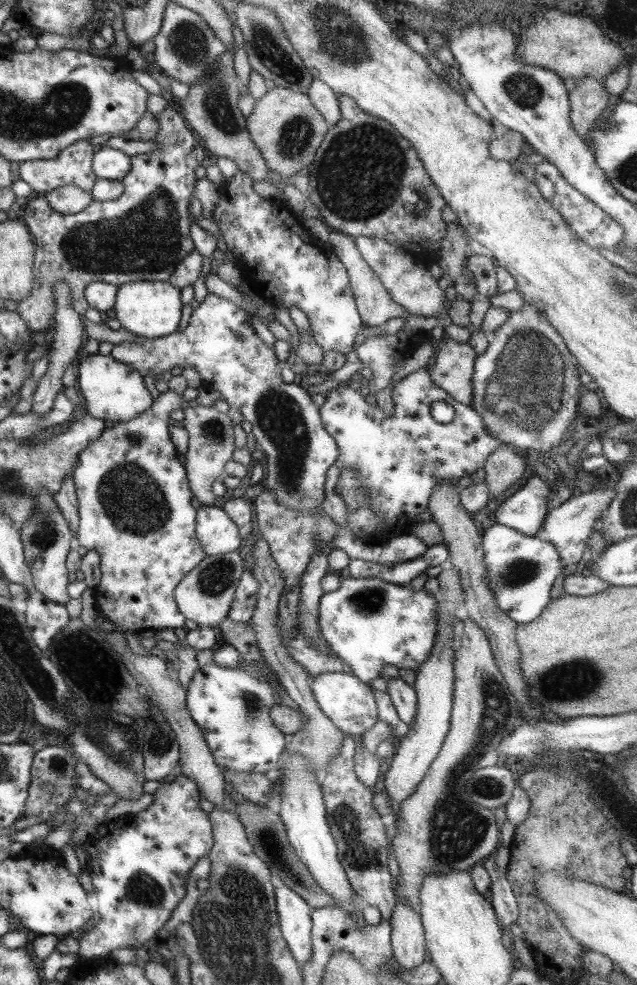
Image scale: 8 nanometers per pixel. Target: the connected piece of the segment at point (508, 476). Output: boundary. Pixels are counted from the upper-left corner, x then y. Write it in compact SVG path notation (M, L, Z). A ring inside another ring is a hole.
M501 445L494 448L485 459L484 462L484 483L488 488L488 498L497 498L501 496L511 484L515 484L523 472L525 472L525 456L521 455L519 451L510 445Z

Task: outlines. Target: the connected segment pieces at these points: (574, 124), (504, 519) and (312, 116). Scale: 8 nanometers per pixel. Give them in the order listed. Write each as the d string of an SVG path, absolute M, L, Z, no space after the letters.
M583 77L572 83L572 89L567 91L571 128L579 138L583 138L593 122L601 117L610 94L605 90L601 80L591 77Z
M536 474L529 478L525 485L496 508L496 523L512 528L523 536L536 536L548 513L547 497L553 490L547 484Z
M273 87L262 97L255 100L253 110L249 116L244 118L247 124L247 133L257 151L261 154L266 168L278 174L279 177L289 178L298 174L305 165L310 165L313 161L315 150L323 141L329 128L327 122L318 114L314 106L310 103L309 97L301 92L293 92L287 88Z

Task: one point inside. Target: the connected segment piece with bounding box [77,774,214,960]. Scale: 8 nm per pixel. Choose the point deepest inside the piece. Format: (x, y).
(139, 867)

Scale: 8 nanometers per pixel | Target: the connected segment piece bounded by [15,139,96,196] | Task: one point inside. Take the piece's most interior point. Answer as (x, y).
(72, 166)

